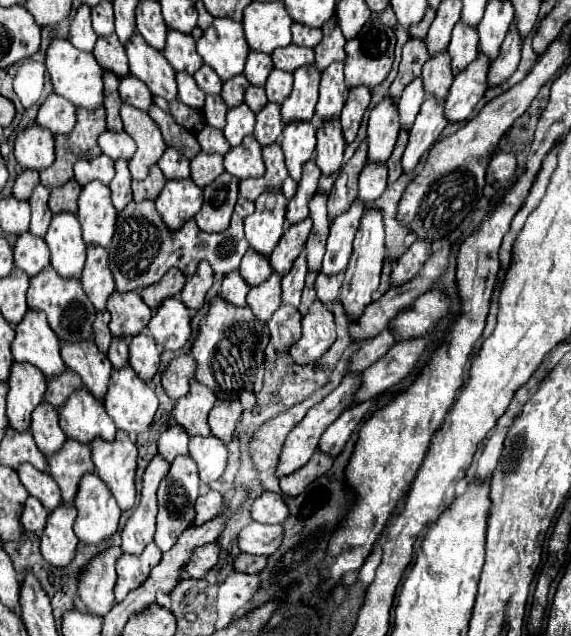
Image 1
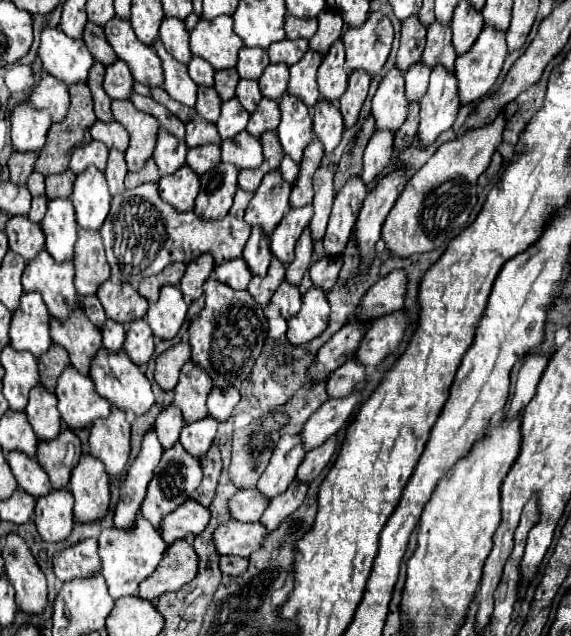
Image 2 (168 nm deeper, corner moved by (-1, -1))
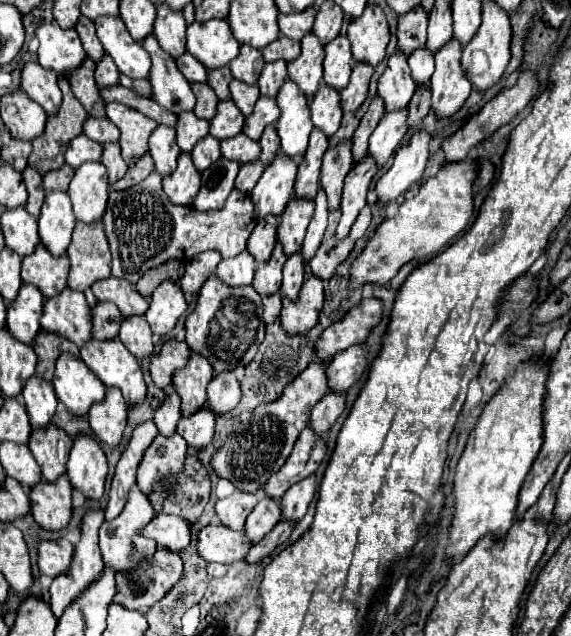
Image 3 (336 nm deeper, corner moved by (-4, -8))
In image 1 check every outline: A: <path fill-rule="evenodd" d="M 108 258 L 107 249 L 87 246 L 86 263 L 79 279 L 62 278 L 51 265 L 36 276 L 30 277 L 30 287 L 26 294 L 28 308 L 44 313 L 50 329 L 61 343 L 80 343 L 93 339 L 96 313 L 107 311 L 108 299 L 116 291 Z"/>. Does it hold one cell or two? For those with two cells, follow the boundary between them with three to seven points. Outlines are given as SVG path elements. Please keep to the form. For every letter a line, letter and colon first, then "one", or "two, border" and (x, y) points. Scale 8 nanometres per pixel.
A: two, border (79, 278), (81, 288), (97, 310)

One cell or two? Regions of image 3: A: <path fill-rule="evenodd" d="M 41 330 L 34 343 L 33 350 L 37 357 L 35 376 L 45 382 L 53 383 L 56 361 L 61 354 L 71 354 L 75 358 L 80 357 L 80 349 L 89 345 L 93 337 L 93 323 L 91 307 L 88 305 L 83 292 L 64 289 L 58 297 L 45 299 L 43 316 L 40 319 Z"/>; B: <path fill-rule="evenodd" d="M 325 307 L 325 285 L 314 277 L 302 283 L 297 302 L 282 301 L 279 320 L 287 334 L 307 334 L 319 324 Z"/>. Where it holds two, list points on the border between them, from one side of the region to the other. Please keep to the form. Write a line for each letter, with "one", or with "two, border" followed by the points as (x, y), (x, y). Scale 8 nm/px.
A: two, border (41, 329), (57, 333), (71, 341), (78, 349)
B: one

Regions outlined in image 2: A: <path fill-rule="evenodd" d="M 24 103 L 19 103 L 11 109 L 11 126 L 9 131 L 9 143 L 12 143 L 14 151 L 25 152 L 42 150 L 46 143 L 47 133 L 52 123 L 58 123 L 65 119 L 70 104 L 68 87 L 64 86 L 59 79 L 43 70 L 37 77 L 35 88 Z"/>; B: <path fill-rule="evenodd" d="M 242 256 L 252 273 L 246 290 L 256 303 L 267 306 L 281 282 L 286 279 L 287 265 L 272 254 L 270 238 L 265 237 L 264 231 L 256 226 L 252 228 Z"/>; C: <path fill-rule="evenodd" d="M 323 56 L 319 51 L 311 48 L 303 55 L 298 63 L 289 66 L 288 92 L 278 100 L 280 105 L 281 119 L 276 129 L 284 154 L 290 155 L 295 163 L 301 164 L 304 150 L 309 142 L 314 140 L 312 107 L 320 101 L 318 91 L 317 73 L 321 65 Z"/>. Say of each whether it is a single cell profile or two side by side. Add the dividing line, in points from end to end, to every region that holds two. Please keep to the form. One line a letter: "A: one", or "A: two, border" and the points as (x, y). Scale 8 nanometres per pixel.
A: two, border (28, 99), (36, 108), (45, 109), (53, 121)
B: two, border (274, 256), (269, 261), (267, 270), (263, 275), (252, 276)
C: two, border (288, 92), (300, 98), (311, 108)

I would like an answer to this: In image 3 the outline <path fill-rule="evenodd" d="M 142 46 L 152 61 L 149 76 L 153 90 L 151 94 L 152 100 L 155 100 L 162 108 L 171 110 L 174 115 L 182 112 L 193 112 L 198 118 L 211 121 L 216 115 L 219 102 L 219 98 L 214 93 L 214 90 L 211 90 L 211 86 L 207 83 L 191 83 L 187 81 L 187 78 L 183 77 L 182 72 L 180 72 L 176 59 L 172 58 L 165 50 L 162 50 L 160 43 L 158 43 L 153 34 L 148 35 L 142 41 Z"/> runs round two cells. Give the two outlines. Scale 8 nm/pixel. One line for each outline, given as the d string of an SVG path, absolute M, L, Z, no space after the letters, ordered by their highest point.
M153 34L142 41L142 46L149 54L152 66L149 81L152 85L152 100L162 108L171 110L174 115L182 112L193 112L196 107L195 94L191 82L183 77L176 64L176 59L162 50Z
M191 83L191 88L196 98L196 107L193 114L203 120L211 121L216 115L218 96L207 83Z

